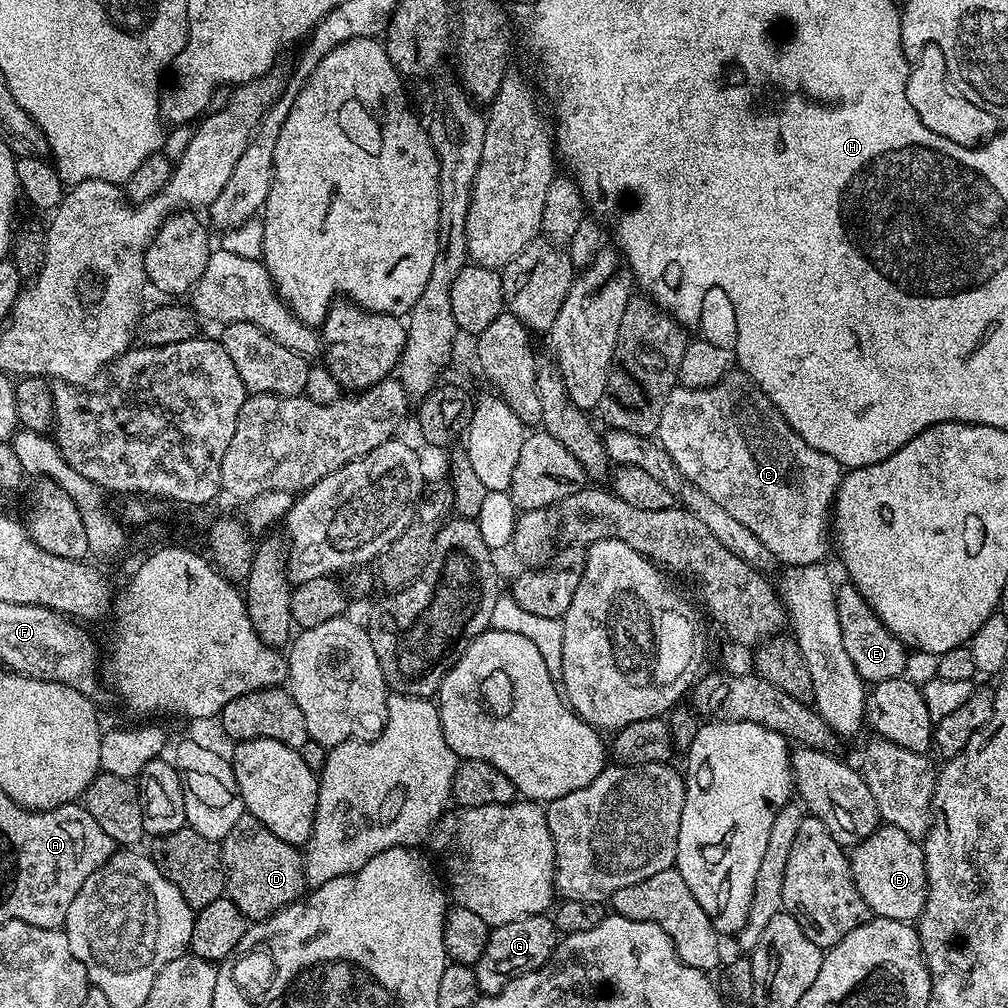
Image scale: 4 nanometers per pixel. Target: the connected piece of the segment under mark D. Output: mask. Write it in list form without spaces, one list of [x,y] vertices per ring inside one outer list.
[[[245,814],[238,822],[234,822],[234,830],[230,830],[230,834],[226,834],[226,838],[220,844],[220,860],[224,864],[227,899],[232,900],[234,906],[238,906],[244,919],[249,922],[263,922],[275,912],[297,903],[305,895],[304,858],[298,851],[297,845],[278,838],[278,834],[262,826],[262,822],[258,822],[250,815]]]

